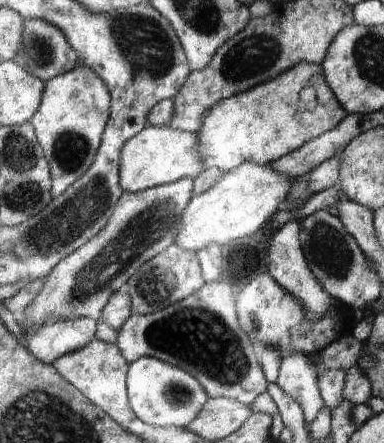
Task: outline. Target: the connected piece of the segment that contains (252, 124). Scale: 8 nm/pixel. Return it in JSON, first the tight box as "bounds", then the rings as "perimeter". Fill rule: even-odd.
{"bounds":[197,63,348,172],"perimeter":[[[299,63],[295,68],[275,77],[275,80],[267,81],[247,92],[223,99],[213,105],[203,115],[202,125],[197,132],[199,135],[197,149],[201,155],[203,169],[217,168],[228,172],[237,169],[245,161],[253,162],[255,165],[272,164],[288,153],[302,148],[315,137],[321,136],[323,132],[337,127],[348,113],[330,88],[326,74],[320,69],[321,65],[322,63]]]}

